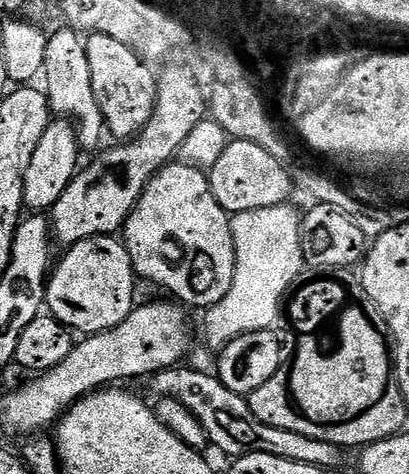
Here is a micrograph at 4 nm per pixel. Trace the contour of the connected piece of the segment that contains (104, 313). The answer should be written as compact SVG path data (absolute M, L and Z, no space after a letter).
M115 236L90 238L81 240L64 254L67 255L60 262L58 259L49 274L45 306L51 317L83 336L117 328L137 305L137 275L126 246Z

